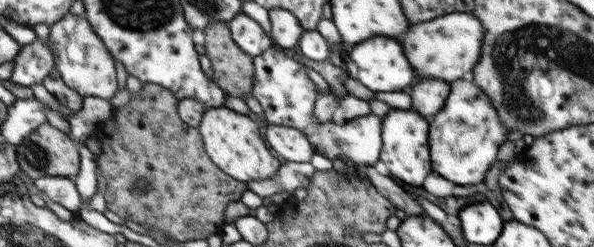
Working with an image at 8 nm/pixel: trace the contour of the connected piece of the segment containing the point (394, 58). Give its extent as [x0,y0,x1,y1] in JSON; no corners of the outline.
[344,37,417,93]

